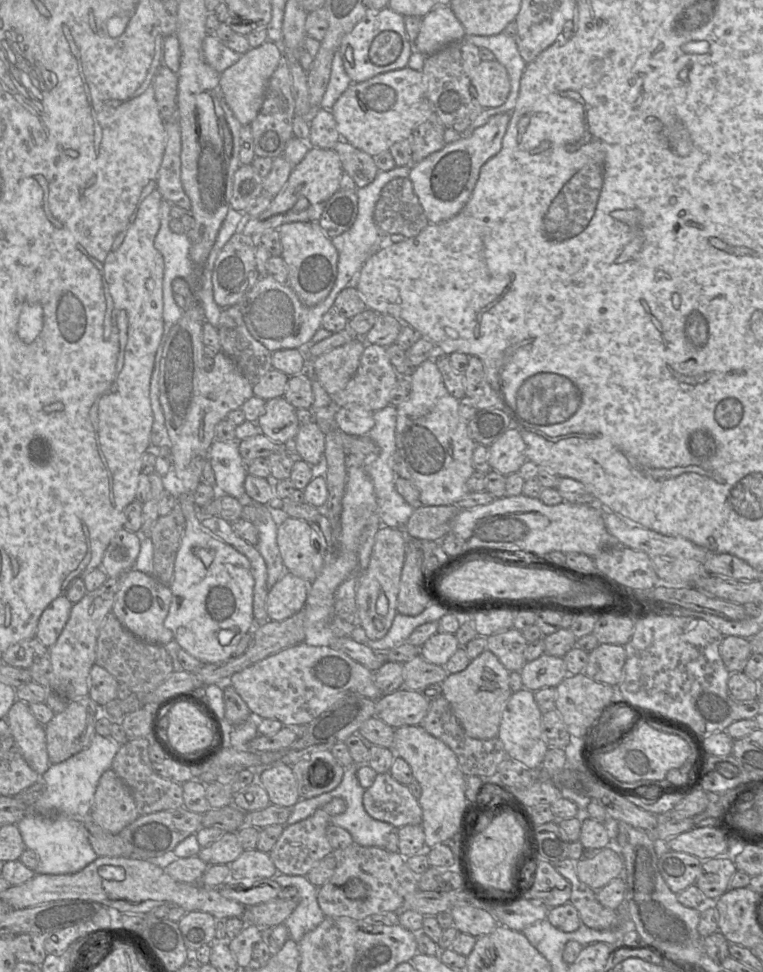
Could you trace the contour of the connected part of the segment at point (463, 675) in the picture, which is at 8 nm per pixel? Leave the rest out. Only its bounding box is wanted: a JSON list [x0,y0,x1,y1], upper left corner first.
[441,650,512,739]

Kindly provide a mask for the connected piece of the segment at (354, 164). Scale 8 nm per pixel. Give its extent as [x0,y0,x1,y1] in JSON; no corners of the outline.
[333,139,379,188]

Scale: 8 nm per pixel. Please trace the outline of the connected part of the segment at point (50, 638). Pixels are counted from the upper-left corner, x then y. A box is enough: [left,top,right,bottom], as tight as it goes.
[36,594,73,648]

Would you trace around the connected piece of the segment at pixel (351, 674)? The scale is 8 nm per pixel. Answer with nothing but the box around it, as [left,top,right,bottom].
[229,642,383,726]

